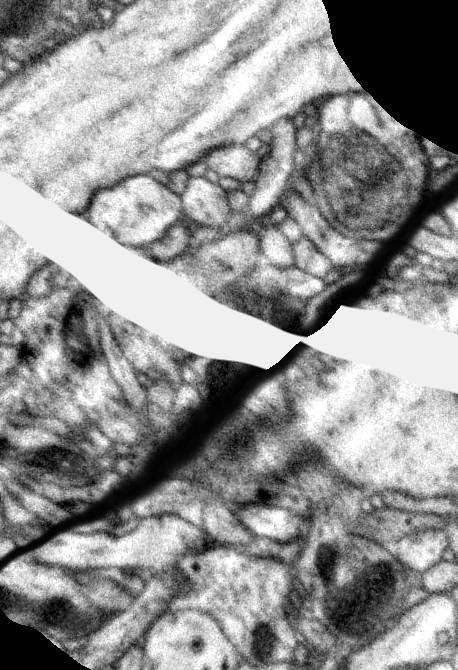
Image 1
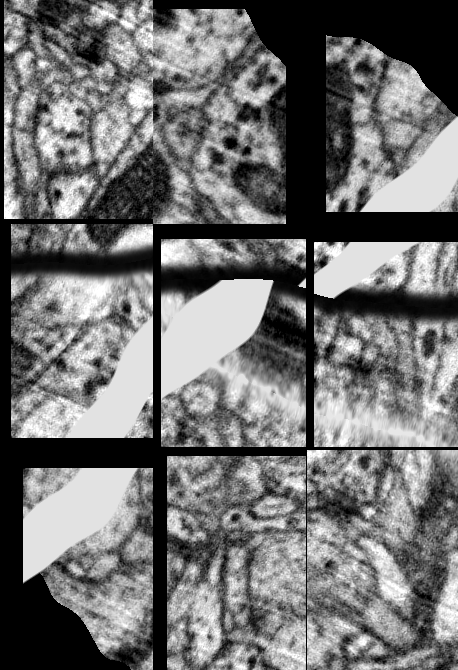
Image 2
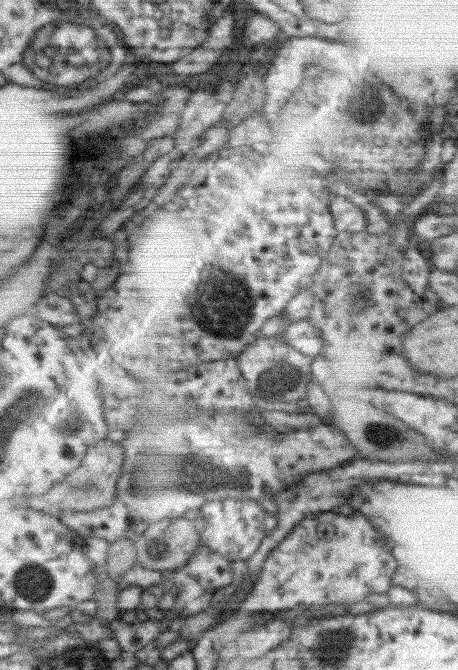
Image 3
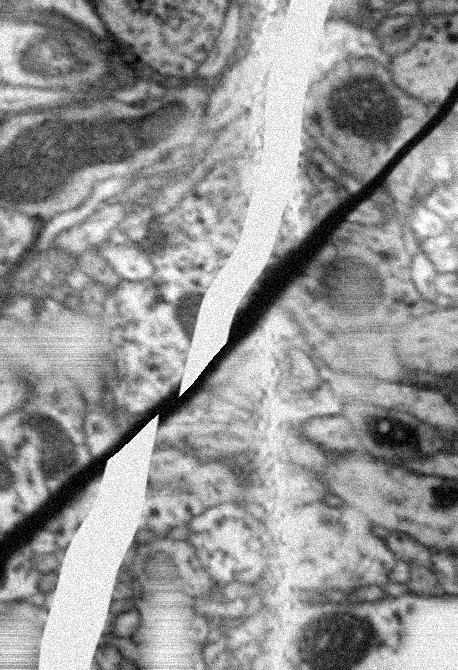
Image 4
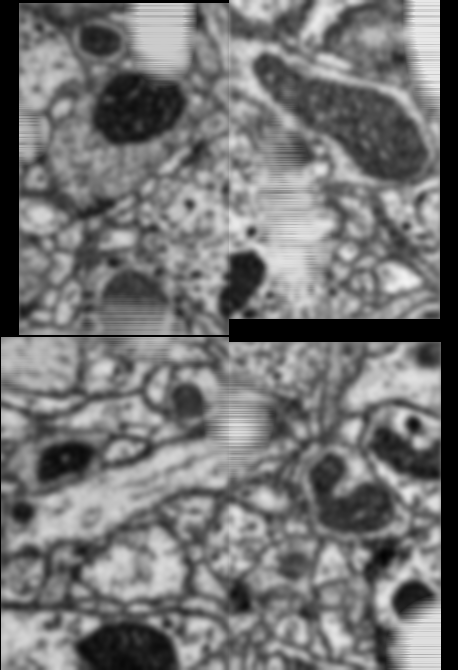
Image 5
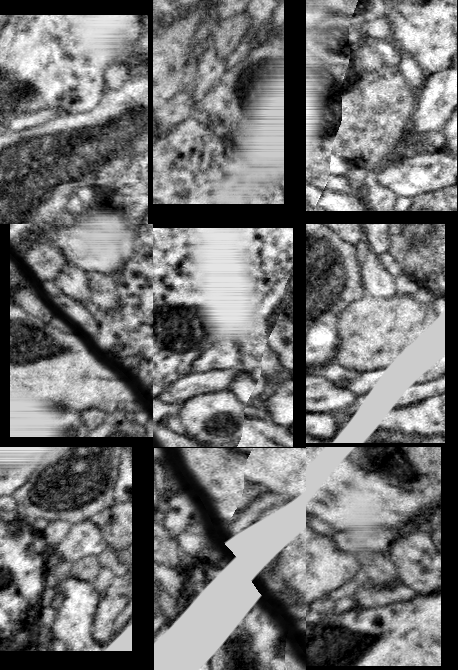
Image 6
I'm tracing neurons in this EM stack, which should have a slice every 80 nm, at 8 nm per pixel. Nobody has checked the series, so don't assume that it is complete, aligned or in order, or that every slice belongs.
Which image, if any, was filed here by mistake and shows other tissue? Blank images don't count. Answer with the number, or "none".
1

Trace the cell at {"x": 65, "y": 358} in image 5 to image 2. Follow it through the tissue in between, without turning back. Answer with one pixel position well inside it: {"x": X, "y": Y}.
{"x": 57, "y": 479}

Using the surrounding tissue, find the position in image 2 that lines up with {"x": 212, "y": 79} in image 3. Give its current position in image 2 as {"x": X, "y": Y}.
{"x": 448, "y": 541}

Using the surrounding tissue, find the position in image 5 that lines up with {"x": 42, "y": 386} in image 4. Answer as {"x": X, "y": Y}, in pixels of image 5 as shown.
{"x": 390, "y": 375}

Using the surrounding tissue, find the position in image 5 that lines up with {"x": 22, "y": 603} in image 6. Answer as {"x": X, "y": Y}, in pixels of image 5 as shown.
{"x": 393, "y": 630}

